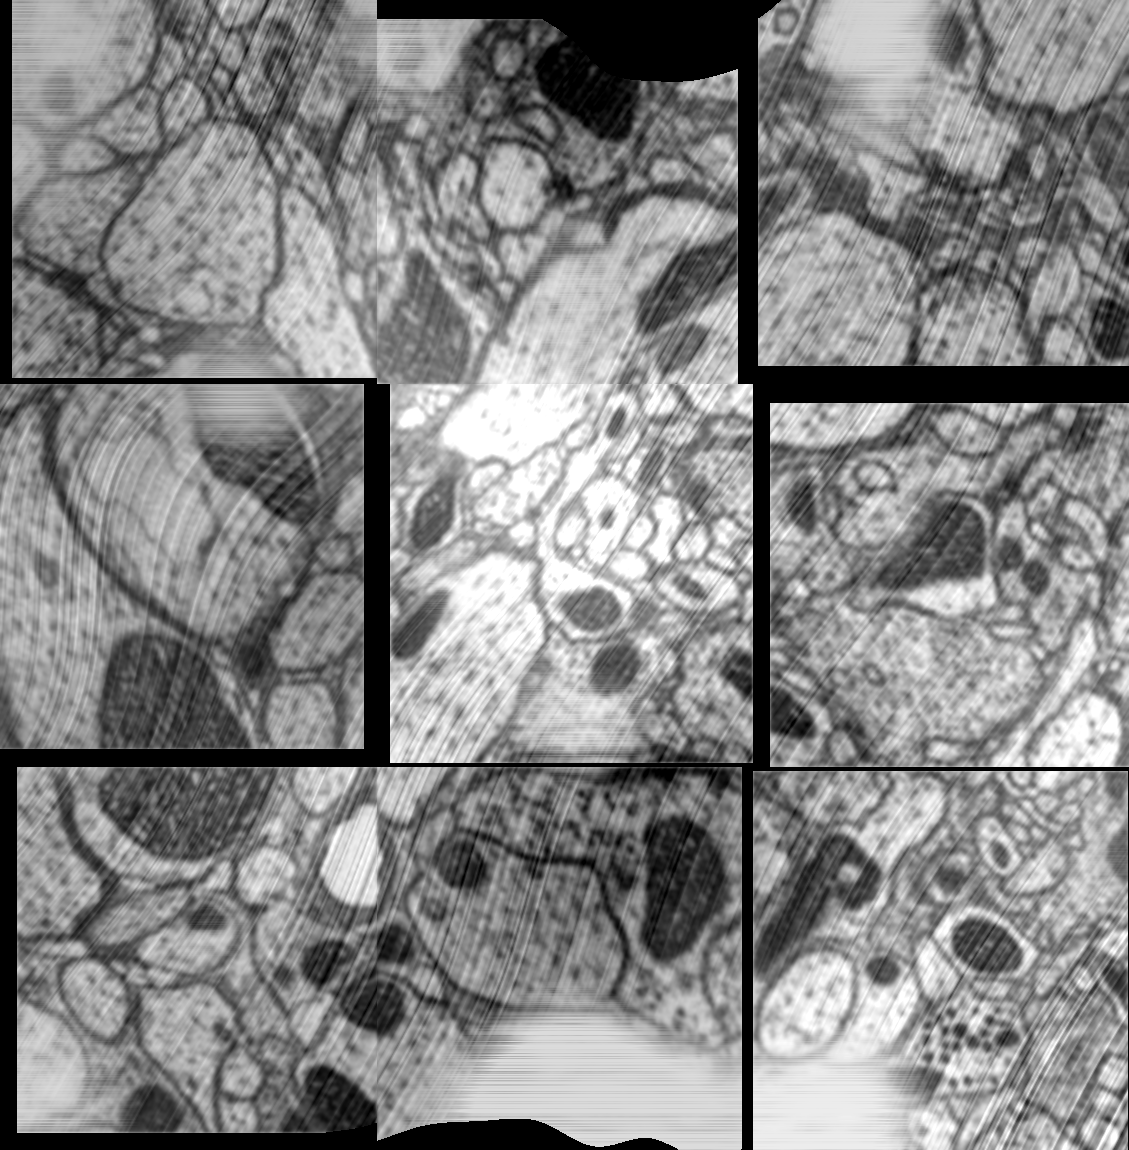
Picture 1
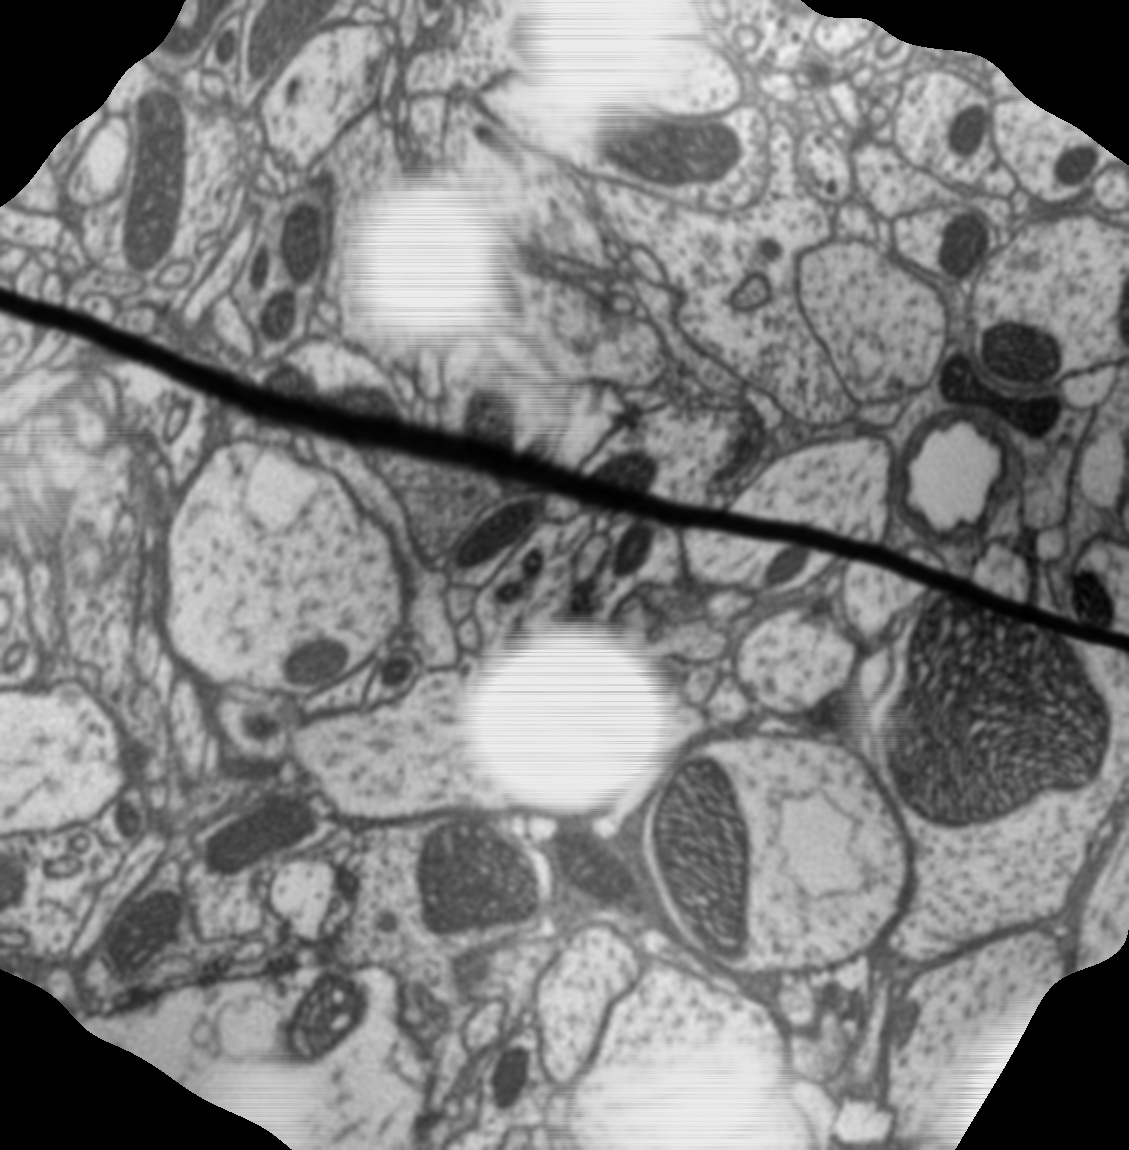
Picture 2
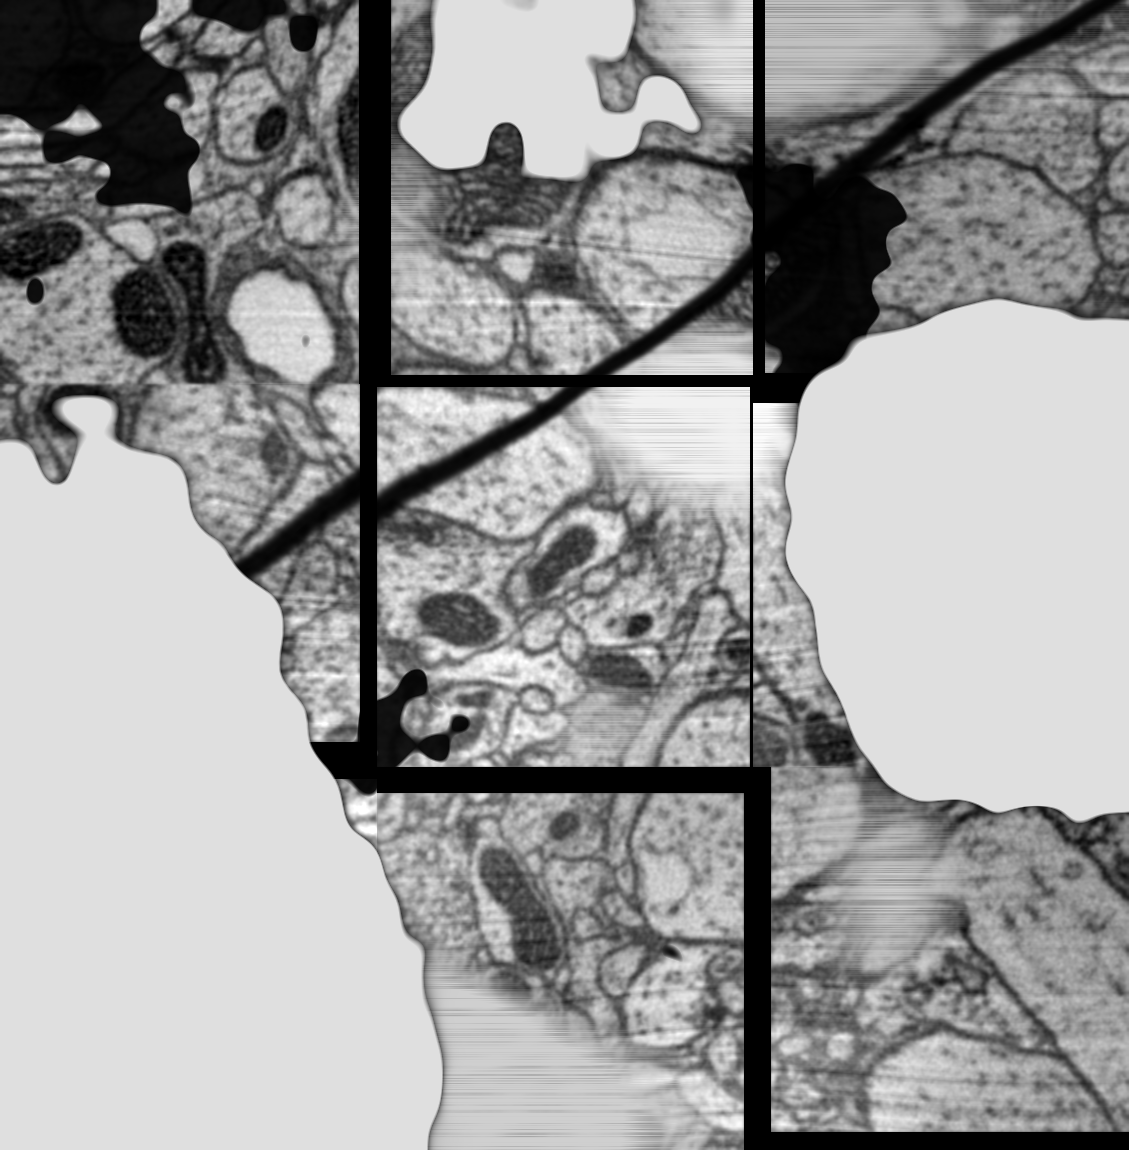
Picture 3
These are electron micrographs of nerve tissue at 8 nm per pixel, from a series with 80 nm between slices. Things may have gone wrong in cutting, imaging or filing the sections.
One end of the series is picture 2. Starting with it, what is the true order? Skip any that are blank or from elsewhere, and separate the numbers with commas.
2, 3, 1

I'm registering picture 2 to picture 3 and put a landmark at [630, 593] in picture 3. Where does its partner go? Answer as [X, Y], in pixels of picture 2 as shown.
[535, 588]

